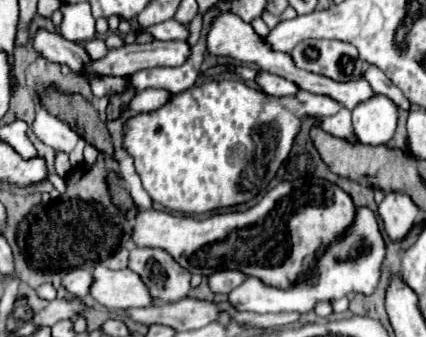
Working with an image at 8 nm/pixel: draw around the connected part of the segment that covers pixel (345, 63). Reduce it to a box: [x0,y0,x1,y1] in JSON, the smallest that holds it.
[290,39,362,81]

